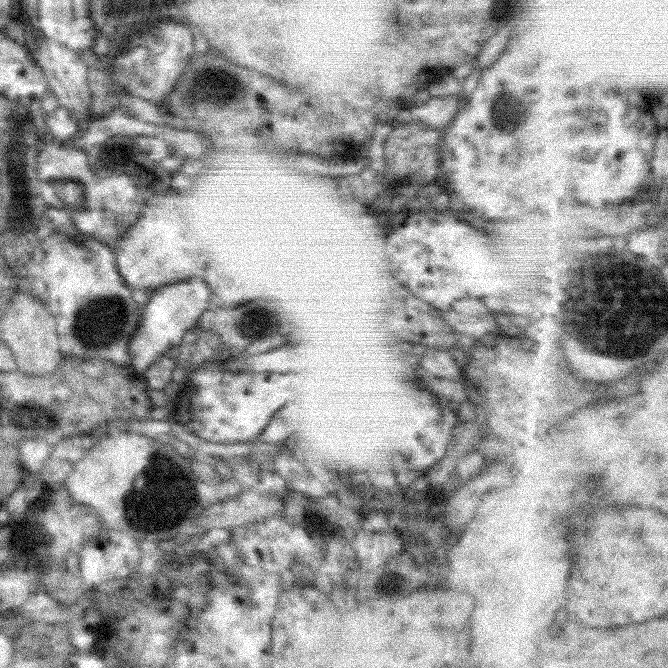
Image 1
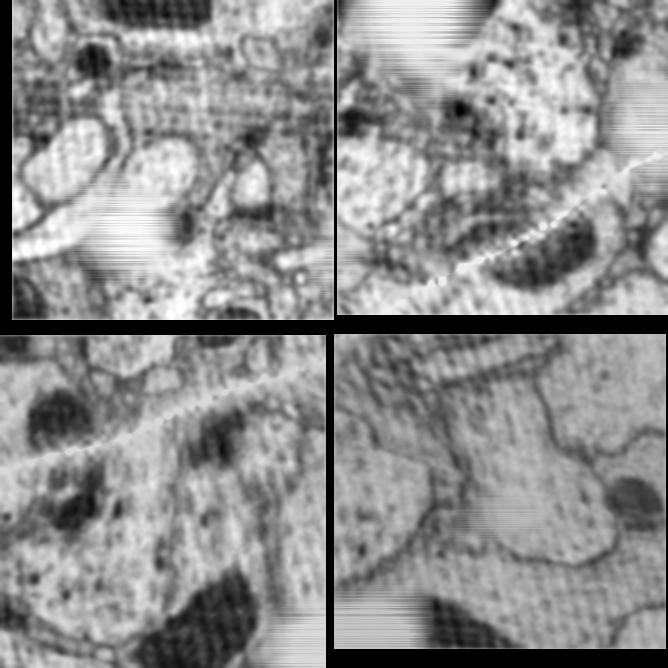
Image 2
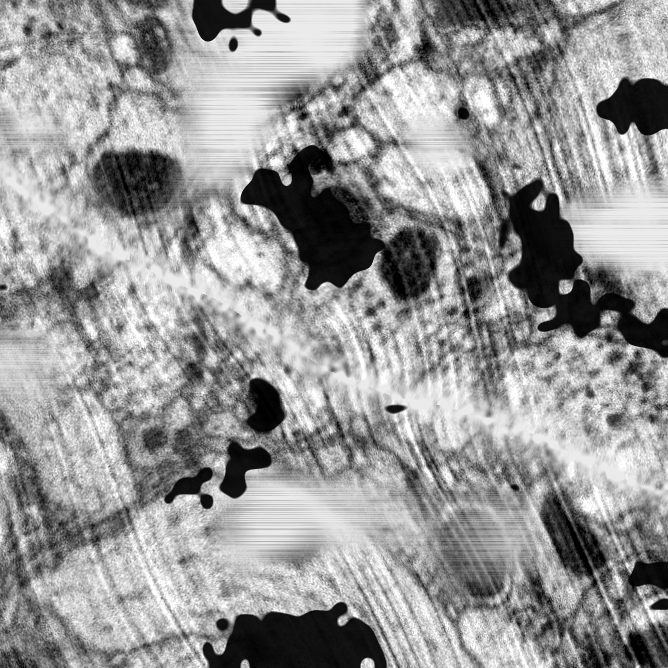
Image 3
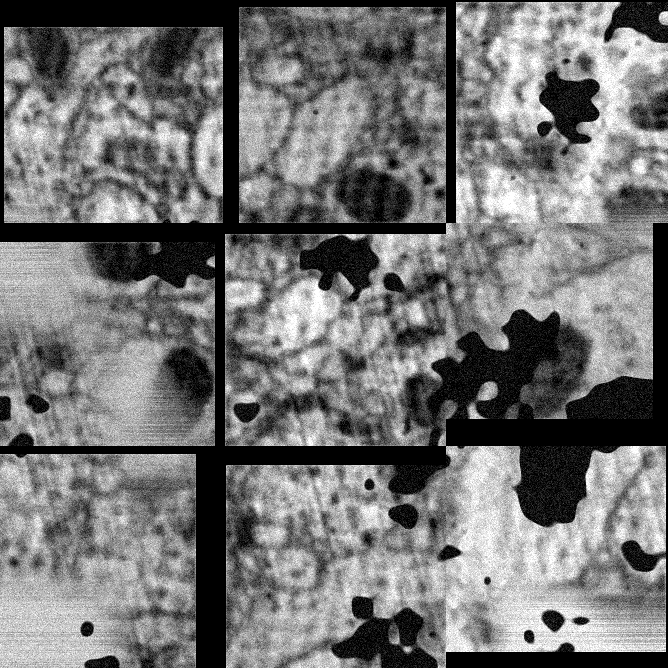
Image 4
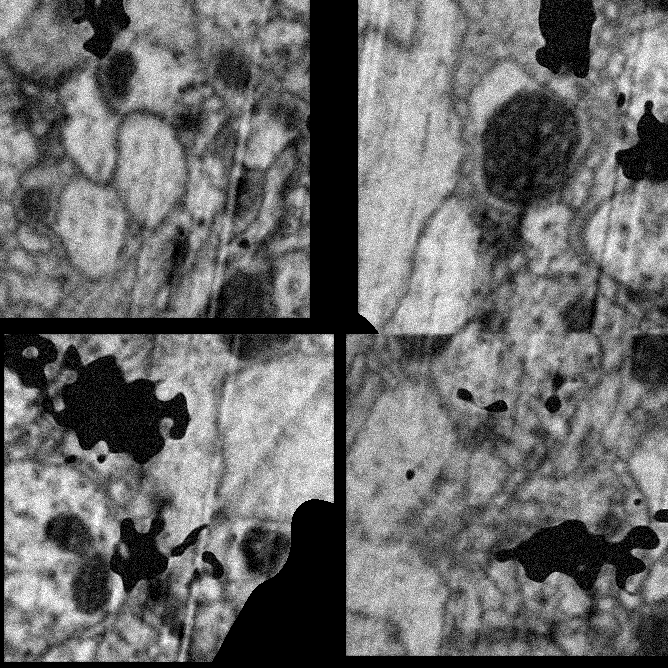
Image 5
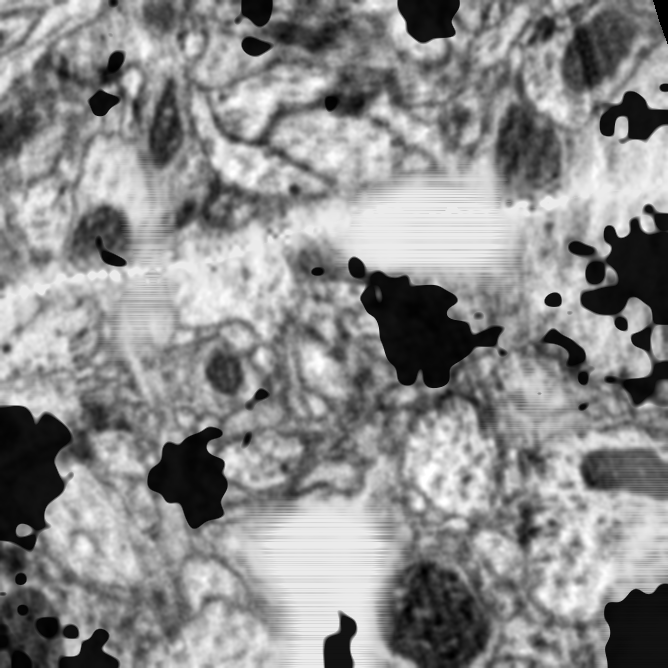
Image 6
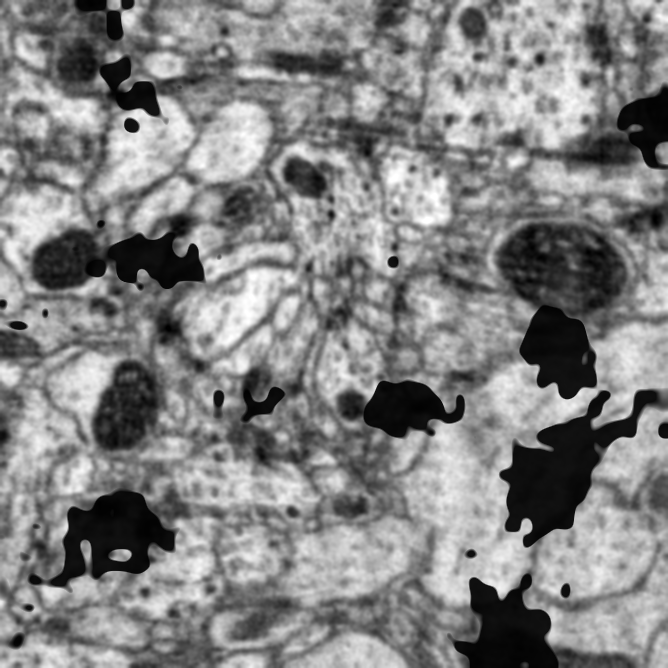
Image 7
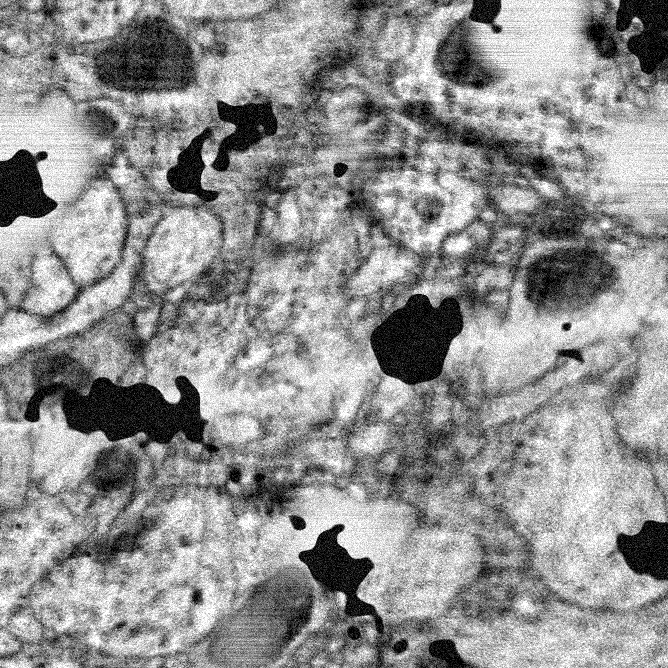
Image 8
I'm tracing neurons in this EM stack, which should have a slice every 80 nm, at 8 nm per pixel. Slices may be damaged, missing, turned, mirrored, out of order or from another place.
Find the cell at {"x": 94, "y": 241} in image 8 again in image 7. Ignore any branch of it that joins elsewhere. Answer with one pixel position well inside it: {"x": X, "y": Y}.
{"x": 146, "y": 142}

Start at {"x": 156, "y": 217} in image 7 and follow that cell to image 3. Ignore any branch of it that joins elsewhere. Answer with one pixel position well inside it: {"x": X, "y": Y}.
{"x": 347, "y": 144}

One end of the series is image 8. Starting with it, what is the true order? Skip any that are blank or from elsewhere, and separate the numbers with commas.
8, 2, 6, 5, 1, 7, 3, 4

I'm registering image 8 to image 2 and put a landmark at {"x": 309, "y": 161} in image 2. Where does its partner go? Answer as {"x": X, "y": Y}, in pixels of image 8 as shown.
{"x": 339, "y": 196}

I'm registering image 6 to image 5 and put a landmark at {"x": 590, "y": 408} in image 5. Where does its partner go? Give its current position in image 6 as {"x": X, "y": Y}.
{"x": 121, "y": 337}

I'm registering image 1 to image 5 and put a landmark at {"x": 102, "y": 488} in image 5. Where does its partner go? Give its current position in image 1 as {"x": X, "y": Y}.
{"x": 447, "y": 123}

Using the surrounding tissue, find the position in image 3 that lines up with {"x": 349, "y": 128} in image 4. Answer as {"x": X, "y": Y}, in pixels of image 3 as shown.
{"x": 466, "y": 215}

